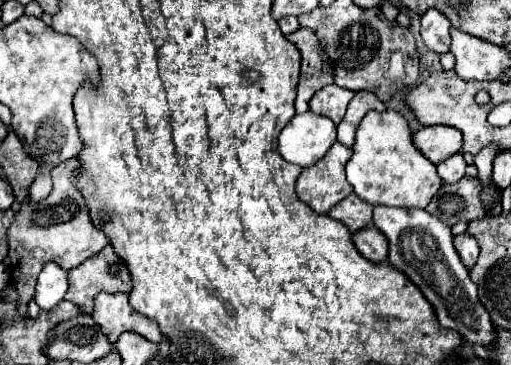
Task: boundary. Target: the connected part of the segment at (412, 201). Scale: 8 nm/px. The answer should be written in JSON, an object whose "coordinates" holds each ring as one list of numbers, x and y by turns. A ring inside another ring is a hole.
{"coordinates":[[398,110,386,112,368,112,356,132,356,144,352,146,354,154,346,164,346,178,352,184,354,192,370,202,370,204,388,204,388,206,402,206,402,208,426,208,432,196,442,186,442,180,436,176,436,166,414,146,412,130,408,120]]}

